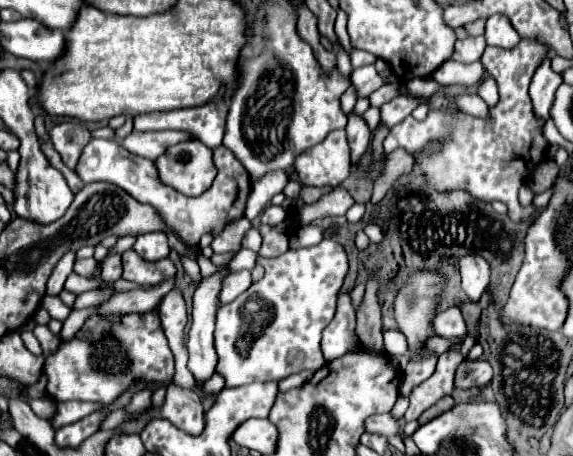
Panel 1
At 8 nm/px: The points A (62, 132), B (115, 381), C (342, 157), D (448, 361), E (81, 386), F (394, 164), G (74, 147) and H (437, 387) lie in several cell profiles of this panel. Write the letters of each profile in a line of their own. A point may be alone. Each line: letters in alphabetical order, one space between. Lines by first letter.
A G
B E
C
D H
F

